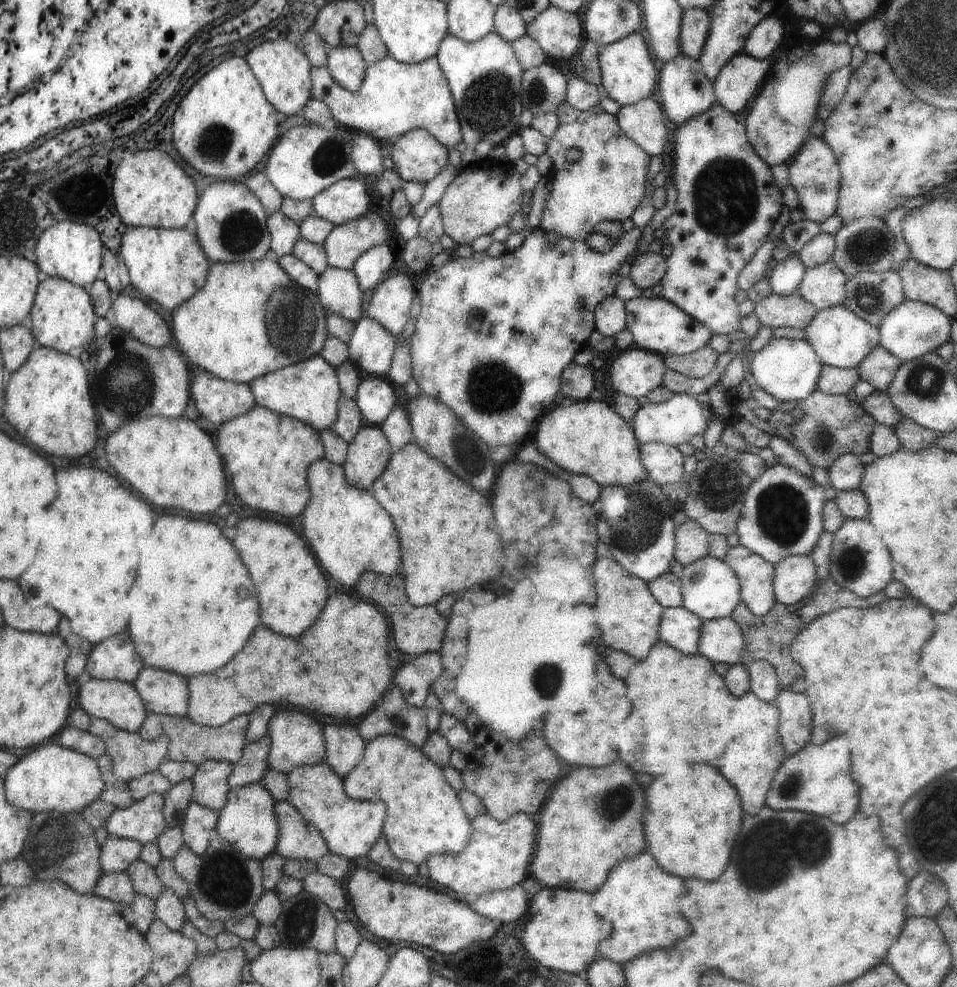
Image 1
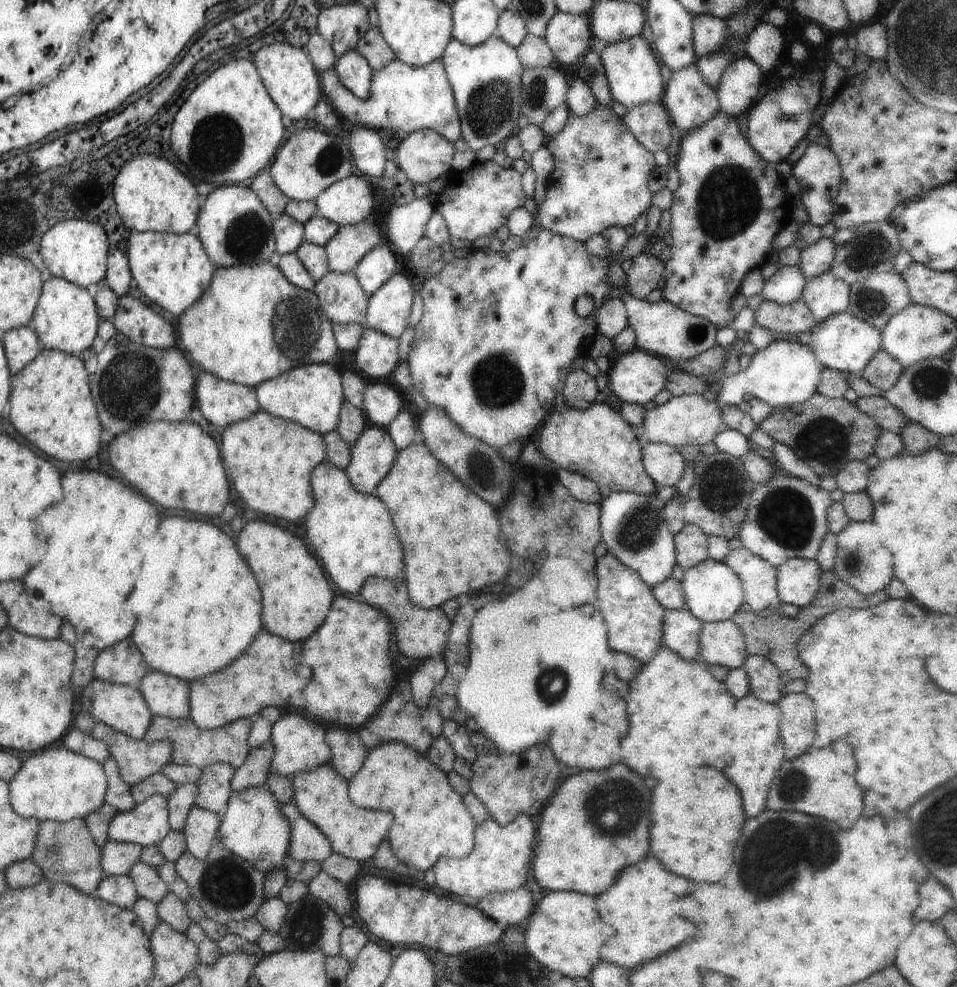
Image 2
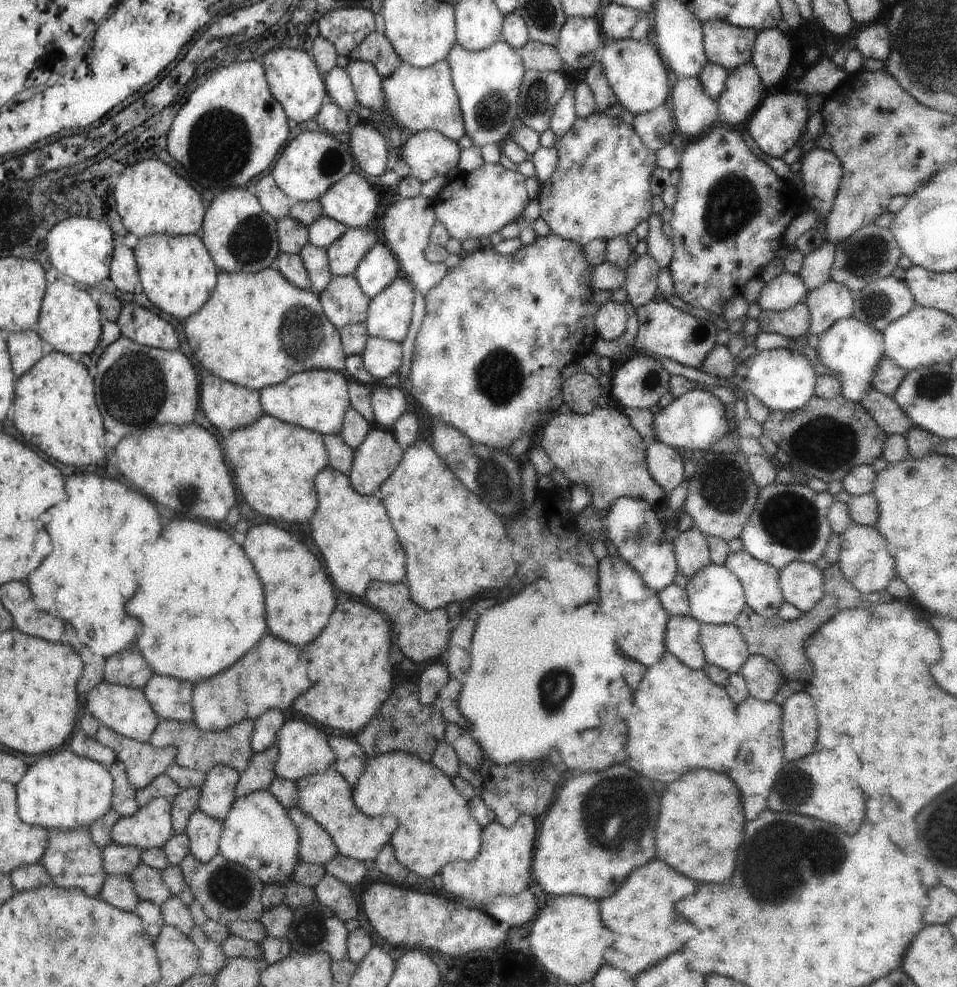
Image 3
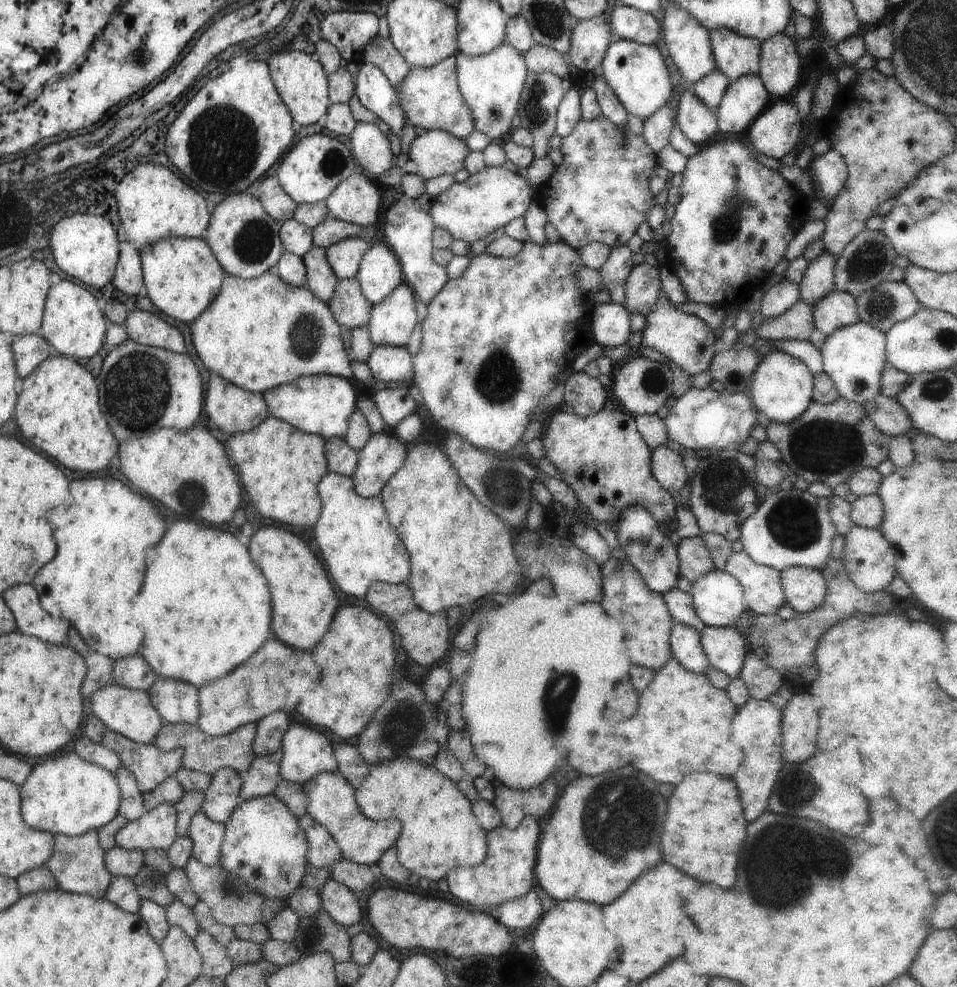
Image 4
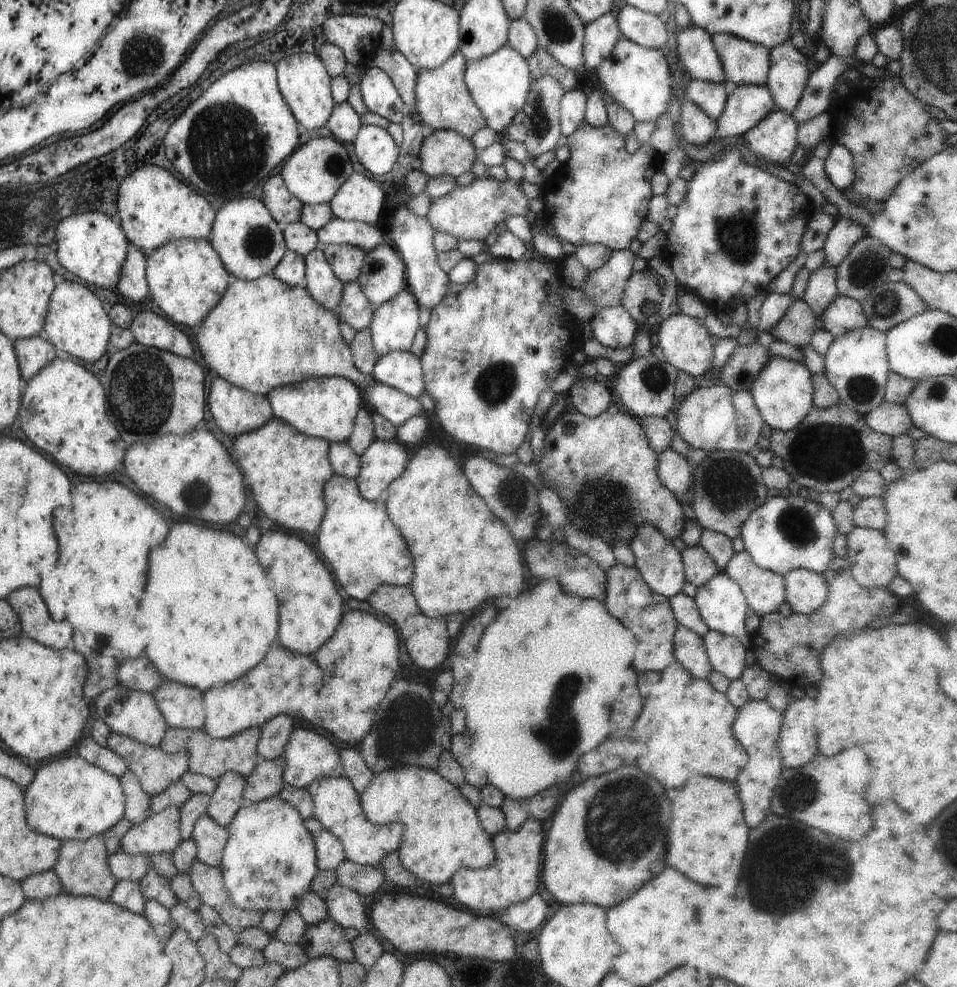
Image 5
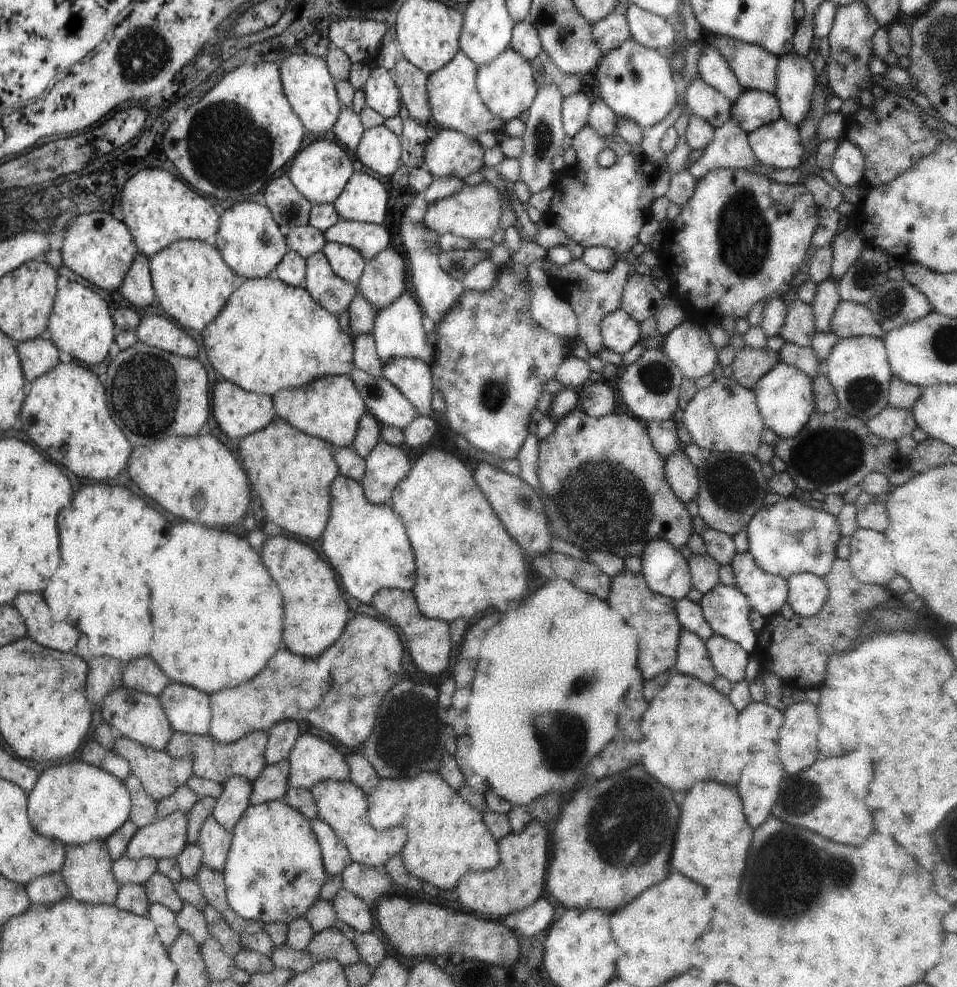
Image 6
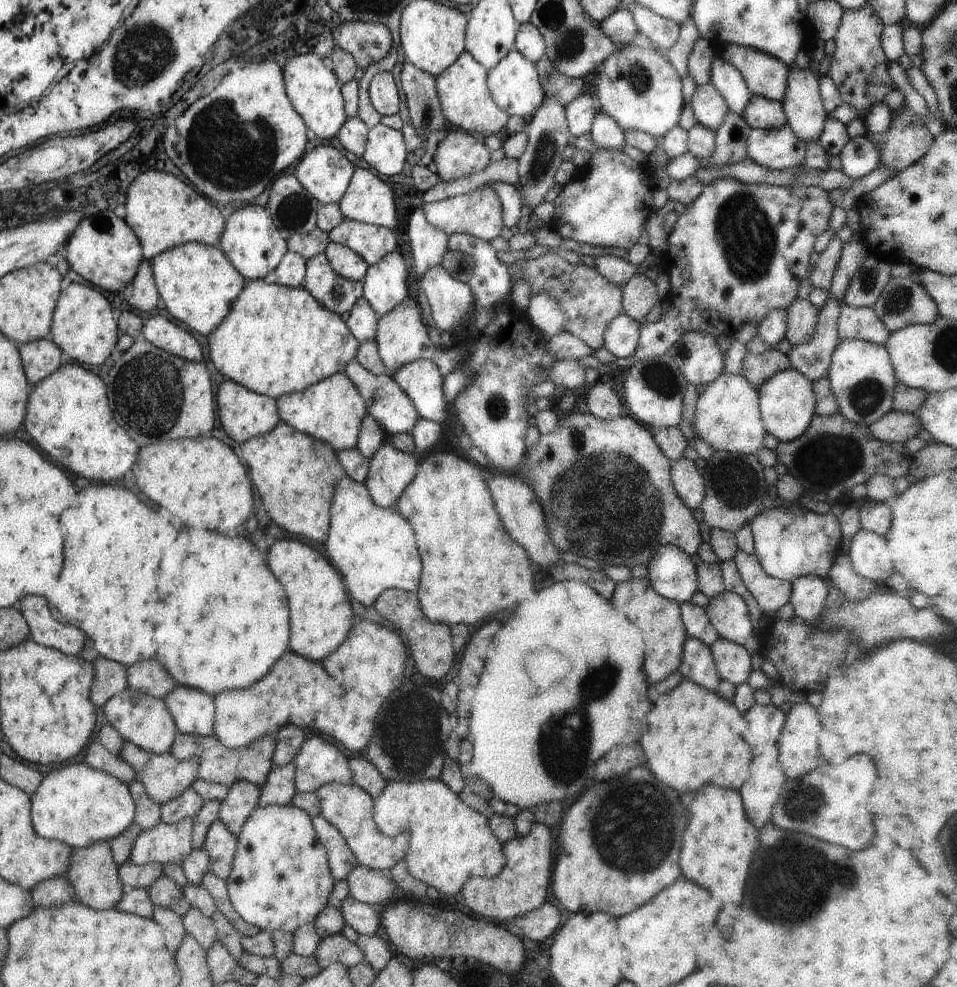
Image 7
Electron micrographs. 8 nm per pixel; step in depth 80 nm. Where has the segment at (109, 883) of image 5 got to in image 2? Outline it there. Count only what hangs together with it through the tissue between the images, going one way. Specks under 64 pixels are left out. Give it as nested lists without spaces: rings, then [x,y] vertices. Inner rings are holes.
[[[76,818],[62,823],[46,820],[40,822],[40,824],[42,824],[42,828],[36,834],[37,842],[34,845],[32,860],[42,868],[42,874],[46,876],[46,880],[48,882],[54,880],[54,882],[74,884],[74,888],[82,888],[82,892],[94,896],[94,892],[100,886],[101,880],[106,877],[106,874],[101,867],[101,848],[94,842],[92,833],[88,830],[85,820]]]

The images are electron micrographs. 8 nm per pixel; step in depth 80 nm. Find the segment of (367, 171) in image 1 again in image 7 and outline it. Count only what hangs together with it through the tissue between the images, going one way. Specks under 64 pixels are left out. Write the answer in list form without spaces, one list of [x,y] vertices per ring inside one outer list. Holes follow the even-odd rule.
[[[382,122],[373,126],[367,134],[367,146],[361,157],[384,176],[402,172],[406,168],[406,147],[401,131]]]

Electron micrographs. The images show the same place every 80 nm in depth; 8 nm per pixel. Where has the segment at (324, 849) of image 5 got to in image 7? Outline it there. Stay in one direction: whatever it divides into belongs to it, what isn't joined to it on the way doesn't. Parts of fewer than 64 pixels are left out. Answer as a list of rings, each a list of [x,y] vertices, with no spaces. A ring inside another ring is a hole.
[[[321,814],[314,817],[314,824],[318,824],[318,836],[326,840],[326,848],[330,848],[330,868],[334,868],[334,876],[345,879],[347,874],[359,864],[345,837],[338,829],[330,824]]]

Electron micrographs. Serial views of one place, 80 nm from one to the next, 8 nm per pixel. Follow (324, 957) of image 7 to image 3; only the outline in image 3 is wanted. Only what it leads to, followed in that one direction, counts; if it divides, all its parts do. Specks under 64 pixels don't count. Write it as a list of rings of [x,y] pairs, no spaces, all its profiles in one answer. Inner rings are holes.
[[[318,899],[310,901],[303,907],[292,909],[293,924],[289,934],[285,936],[290,941],[294,953],[314,954],[317,952],[329,953],[332,960],[339,961],[348,956],[348,936],[345,921],[338,917]]]

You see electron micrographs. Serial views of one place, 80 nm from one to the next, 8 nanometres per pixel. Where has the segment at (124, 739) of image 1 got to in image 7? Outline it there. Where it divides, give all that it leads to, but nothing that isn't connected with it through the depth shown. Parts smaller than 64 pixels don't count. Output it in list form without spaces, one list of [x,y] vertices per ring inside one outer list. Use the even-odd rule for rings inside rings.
[[[125,741],[122,745],[119,756],[128,764],[133,765],[134,770],[137,772],[137,779],[144,785],[146,794],[159,805],[179,797],[199,778],[200,762],[197,757],[179,761],[170,752],[155,753],[154,751],[140,748],[130,741]]]

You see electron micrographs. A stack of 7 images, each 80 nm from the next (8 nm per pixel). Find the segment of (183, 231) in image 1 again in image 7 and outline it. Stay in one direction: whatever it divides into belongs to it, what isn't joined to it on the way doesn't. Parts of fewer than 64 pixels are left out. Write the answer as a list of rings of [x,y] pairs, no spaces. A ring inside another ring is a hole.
[[[186,243],[166,249],[151,259],[155,283],[168,314],[190,330],[208,336],[220,326],[246,288],[246,278],[215,245]]]

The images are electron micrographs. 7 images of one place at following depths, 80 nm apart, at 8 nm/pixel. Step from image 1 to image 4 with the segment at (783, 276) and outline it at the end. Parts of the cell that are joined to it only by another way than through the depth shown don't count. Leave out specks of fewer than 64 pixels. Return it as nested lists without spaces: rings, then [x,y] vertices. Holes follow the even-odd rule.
[[[785,278],[763,292],[759,310],[764,317],[772,318],[786,312],[800,299],[799,285]]]

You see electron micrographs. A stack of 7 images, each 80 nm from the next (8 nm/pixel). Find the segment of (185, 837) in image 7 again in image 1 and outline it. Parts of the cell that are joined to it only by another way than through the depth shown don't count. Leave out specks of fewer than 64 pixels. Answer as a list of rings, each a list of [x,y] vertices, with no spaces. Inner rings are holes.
[[[153,793],[126,808],[117,808],[107,818],[107,832],[110,837],[137,840],[142,846],[154,843],[169,826],[164,806],[165,797]]]

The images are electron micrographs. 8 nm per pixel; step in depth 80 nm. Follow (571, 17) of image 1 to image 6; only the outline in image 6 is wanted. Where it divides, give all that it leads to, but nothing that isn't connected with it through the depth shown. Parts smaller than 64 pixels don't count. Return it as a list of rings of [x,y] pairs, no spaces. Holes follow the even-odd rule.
[[[621,10],[618,14],[616,12],[610,13],[604,19],[599,20],[593,24],[593,39],[597,47],[601,50],[601,54],[609,53],[613,48],[619,47],[625,40],[630,39],[629,21],[626,20],[624,12]]]

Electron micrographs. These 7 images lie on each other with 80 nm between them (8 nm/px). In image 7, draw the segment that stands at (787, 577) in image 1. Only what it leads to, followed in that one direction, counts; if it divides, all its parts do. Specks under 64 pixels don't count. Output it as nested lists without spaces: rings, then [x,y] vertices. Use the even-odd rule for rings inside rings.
[[[801,576],[794,579],[791,585],[789,602],[792,603],[794,614],[814,625],[828,604],[830,584],[822,577]]]

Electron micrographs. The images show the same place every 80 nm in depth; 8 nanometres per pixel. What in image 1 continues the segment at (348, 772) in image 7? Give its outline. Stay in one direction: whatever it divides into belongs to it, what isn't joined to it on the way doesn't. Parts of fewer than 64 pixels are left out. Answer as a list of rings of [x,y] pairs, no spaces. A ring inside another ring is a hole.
[[[282,710],[268,723],[267,735],[270,737],[269,769],[287,775],[294,767],[313,765],[324,761],[324,741],[322,726],[308,714],[296,710]]]

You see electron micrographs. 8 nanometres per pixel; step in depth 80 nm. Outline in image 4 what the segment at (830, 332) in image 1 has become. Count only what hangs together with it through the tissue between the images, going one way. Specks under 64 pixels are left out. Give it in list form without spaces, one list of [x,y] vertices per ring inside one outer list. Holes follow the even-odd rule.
[[[862,321],[834,329],[834,332],[827,335],[821,348],[823,372],[828,374],[834,381],[840,397],[863,406],[867,400],[880,394],[880,377],[884,370],[884,365],[887,363],[885,356],[886,341],[887,335],[885,333]]]

